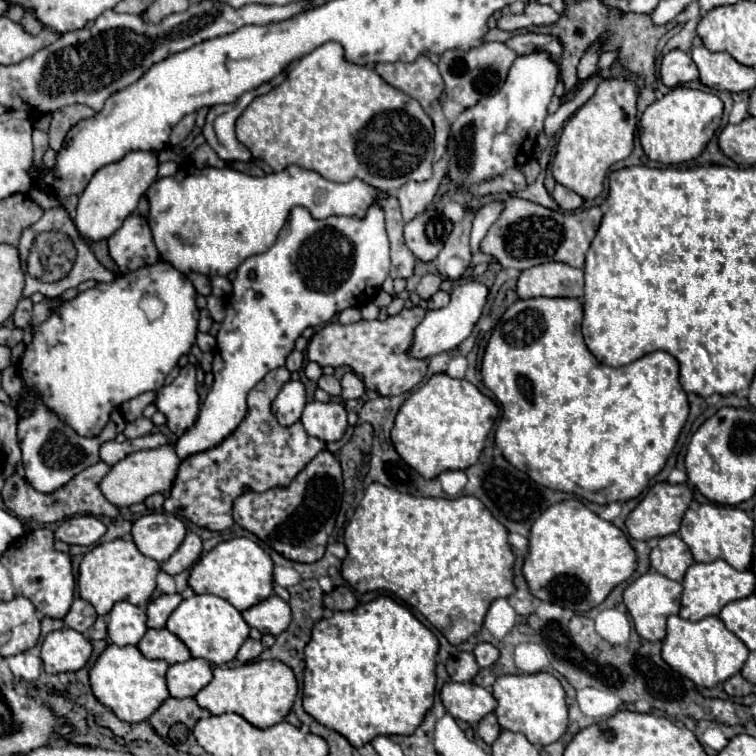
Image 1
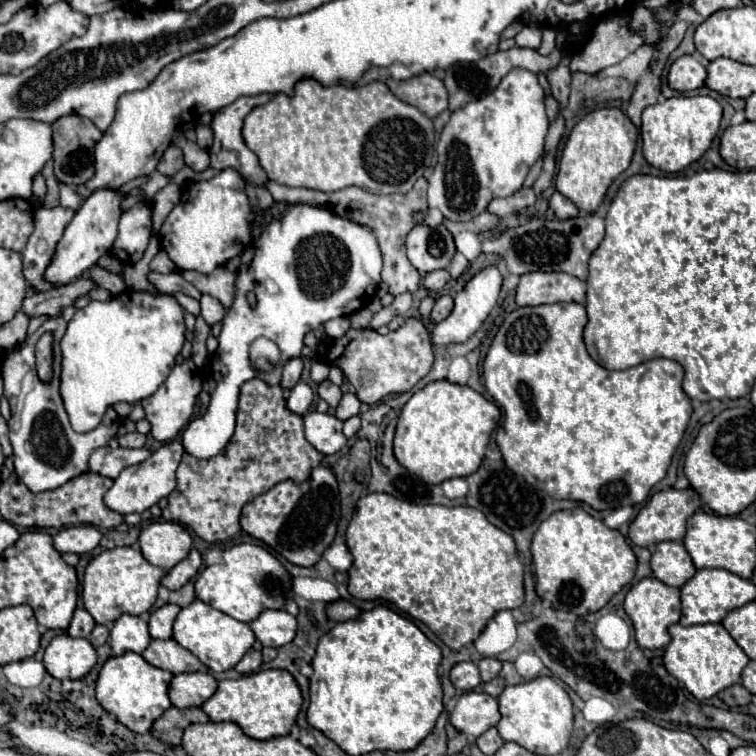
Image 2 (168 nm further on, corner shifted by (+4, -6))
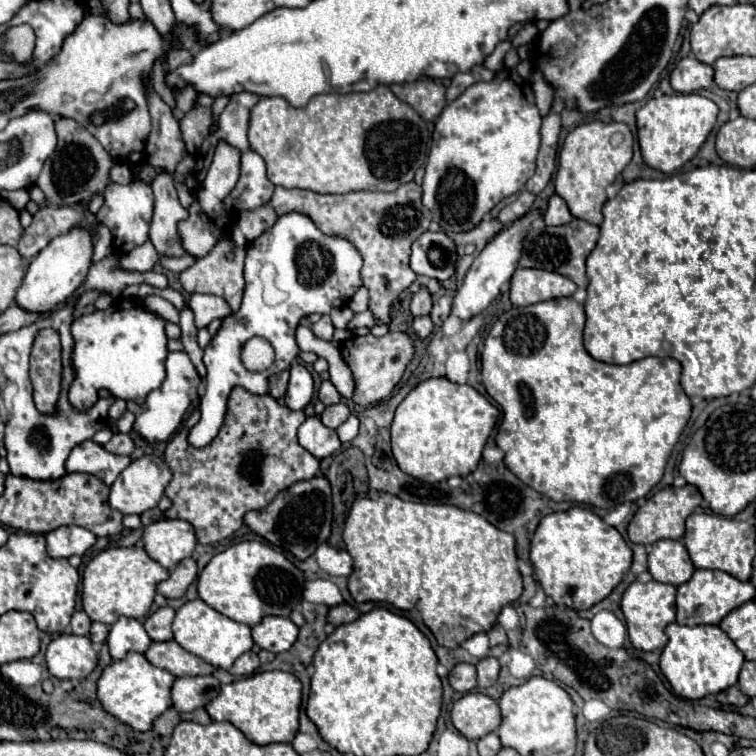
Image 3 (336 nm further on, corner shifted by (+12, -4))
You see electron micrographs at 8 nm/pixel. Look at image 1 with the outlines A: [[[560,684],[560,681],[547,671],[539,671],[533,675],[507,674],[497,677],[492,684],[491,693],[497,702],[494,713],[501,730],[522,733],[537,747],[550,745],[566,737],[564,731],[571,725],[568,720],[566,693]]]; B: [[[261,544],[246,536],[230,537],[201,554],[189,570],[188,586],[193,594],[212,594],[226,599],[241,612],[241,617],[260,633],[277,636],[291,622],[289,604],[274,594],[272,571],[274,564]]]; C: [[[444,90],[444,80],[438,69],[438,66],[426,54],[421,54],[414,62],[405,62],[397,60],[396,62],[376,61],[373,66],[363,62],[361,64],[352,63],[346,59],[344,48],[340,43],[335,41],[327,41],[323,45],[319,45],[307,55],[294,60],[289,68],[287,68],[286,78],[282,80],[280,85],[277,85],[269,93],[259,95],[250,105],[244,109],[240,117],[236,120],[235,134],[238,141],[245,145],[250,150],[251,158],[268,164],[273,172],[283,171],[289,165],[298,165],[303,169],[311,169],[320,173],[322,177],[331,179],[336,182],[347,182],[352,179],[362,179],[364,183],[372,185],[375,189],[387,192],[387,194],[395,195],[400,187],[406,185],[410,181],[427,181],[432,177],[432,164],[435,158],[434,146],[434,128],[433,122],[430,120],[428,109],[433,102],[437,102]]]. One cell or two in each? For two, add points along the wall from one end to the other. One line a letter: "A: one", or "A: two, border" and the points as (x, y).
A: one
B: two, border (273, 594), (256, 602), (240, 611)
C: two, border (373, 66), (387, 82), (411, 96), (426, 110)

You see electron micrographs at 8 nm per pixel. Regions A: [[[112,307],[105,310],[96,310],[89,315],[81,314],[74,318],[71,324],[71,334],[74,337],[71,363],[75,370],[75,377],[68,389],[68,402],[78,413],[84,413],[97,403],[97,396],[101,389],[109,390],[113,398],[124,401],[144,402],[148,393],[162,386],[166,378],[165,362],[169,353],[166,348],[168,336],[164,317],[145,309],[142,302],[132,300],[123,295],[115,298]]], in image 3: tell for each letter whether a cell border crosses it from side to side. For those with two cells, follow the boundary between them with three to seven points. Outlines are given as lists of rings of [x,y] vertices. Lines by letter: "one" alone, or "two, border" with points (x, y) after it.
A: one

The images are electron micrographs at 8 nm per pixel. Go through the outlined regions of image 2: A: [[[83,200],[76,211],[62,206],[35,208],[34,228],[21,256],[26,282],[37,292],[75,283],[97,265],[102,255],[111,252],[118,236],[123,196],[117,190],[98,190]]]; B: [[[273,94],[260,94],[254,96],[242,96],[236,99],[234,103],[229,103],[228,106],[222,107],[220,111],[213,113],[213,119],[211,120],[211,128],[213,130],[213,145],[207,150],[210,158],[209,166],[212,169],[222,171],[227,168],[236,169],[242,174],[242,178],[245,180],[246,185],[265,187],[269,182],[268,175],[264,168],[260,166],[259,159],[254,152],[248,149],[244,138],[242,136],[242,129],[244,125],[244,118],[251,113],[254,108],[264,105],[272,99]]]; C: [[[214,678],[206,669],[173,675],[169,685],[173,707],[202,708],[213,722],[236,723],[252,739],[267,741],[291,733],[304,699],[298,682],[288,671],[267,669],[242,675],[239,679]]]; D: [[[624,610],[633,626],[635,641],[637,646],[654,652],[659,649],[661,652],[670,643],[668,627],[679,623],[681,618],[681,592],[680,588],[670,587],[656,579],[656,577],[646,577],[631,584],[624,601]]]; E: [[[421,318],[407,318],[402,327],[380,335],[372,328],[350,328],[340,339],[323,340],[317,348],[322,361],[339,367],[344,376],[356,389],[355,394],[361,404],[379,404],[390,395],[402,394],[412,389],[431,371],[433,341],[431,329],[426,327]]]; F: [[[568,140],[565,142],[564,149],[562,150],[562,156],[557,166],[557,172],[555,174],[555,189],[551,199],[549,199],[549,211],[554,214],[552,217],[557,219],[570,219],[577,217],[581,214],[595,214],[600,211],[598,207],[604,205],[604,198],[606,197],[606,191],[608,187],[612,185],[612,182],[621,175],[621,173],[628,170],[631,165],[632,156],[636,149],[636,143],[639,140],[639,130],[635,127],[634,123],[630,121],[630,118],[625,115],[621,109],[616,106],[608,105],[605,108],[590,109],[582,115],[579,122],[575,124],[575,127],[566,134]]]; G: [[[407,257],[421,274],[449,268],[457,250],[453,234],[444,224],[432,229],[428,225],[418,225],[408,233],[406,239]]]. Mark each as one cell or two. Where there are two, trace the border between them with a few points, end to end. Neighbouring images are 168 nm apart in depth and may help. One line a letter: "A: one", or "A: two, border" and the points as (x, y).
A: two, border (75, 211), (55, 244), (55, 250), (43, 273), (43, 277), (53, 287)
B: one
C: two, border (219, 679), (217, 689), (201, 707)
D: one
E: one
F: two, border (557, 190), (569, 200), (580, 212)
G: one

